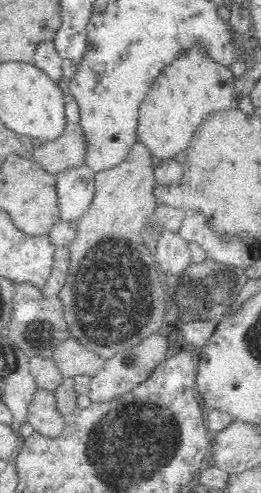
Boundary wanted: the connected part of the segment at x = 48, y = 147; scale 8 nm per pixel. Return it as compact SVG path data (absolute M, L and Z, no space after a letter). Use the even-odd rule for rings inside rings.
M67 122L67 129L64 133L56 138L54 141L48 141L35 143L34 144L34 159L36 162L46 169L46 171L52 171L52 174L58 173L58 171L64 171L64 167L76 167L76 163L84 163L84 146L86 146L86 159L87 159L87 138L85 137L85 131L81 127L81 123L70 123Z

